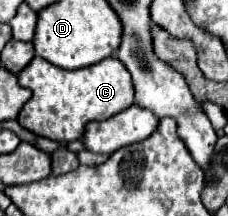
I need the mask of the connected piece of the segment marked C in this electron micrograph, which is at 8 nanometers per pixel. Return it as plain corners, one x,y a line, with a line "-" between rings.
35,56
17,74
17,80
23,88
29,88
33,92
33,96
19,112
19,124
33,134
57,140
61,144
79,140
87,122
107,120
133,104
133,86
129,72
117,58
105,58
93,66
79,70
63,70

